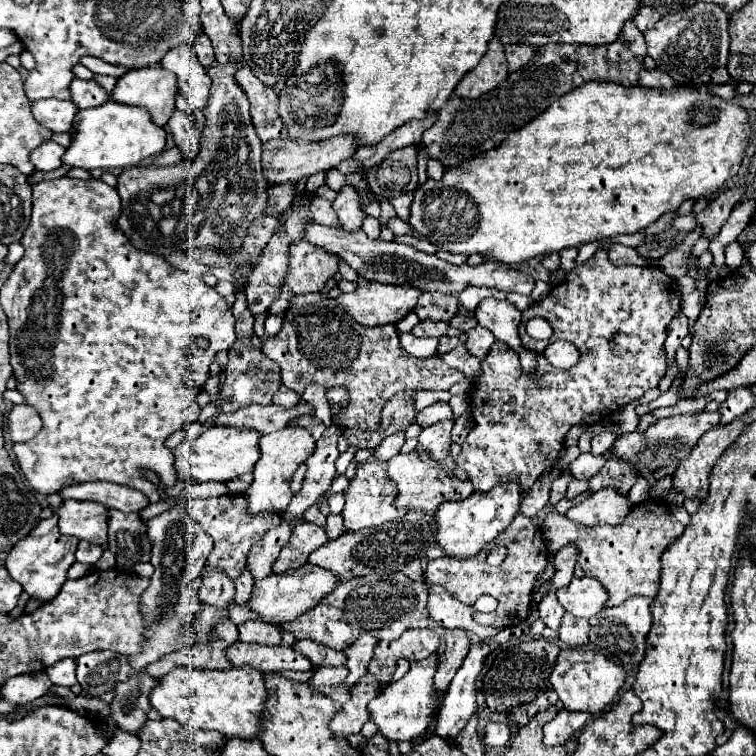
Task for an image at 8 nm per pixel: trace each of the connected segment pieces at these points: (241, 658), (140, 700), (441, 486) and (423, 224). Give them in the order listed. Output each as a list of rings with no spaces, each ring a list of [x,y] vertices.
[[[235,642],[233,646],[227,648],[227,658],[233,666],[249,664],[261,674],[269,672],[285,672],[285,670],[297,670],[297,672],[307,672],[311,670],[309,658],[303,654],[295,652],[289,646],[277,644],[277,646],[259,646],[259,644],[243,644]]]
[[[131,676],[127,682],[117,684],[115,700],[111,702],[111,718],[117,726],[133,736],[139,736],[145,722],[149,720],[147,714],[151,710],[149,704],[149,690],[155,686],[155,678],[151,676]]]
[[[415,452],[411,454],[397,454],[389,464],[389,478],[397,484],[397,496],[395,496],[395,506],[397,508],[409,508],[409,510],[423,510],[427,514],[435,514],[435,508],[443,502],[461,502],[465,500],[471,492],[473,486],[471,482],[463,482],[455,476],[449,476],[441,468],[431,468],[419,460]]]
[[[583,82],[577,86],[573,92],[561,96],[553,106],[549,106],[543,114],[539,114],[535,120],[525,124],[515,132],[515,144],[509,140],[503,140],[497,148],[479,154],[475,158],[465,160],[459,166],[447,166],[443,172],[441,180],[431,180],[427,178],[413,196],[411,202],[411,216],[409,224],[411,228],[427,242],[435,244],[441,250],[453,252],[453,254],[481,254],[489,260],[495,260],[499,264],[523,264],[531,258],[549,254],[549,252],[559,252],[563,248],[579,248],[587,242],[597,242],[605,240],[611,236],[621,236],[621,234],[635,234],[649,224],[653,224],[663,212],[677,210],[681,202],[687,198],[699,198],[699,196],[709,196],[715,190],[719,190],[731,176],[737,174],[739,164],[743,160],[745,148],[751,138],[751,124],[747,120],[745,110],[733,102],[733,100],[721,100],[717,96],[711,96],[705,86],[701,90],[687,90],[687,88],[675,88],[675,90],[657,90],[657,88],[645,88],[645,86],[623,86],[617,82]]]

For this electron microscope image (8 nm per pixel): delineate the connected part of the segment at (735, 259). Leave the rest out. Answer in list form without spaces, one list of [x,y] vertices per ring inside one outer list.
[[[729,244],[725,248],[725,264],[731,268],[731,270],[737,270],[741,266],[741,260],[743,260],[743,252],[741,252],[741,246],[739,244]]]

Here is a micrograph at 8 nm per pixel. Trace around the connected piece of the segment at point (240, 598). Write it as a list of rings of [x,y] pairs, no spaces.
[[[245,566],[243,574],[235,580],[235,586],[237,586],[237,594],[235,594],[235,602],[237,604],[245,604],[247,602],[247,596],[251,594],[251,584],[253,584],[253,576],[249,572],[249,568]]]

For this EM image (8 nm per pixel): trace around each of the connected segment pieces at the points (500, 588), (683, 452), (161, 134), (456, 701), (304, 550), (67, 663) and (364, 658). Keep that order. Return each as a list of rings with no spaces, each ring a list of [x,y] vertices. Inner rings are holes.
[[[517,514],[513,518],[513,522],[509,524],[509,528],[505,532],[501,532],[489,544],[489,548],[483,550],[479,556],[473,556],[471,560],[451,560],[451,558],[429,560],[423,576],[425,576],[427,586],[439,584],[447,592],[451,592],[451,596],[461,600],[463,604],[475,604],[475,600],[481,594],[491,594],[493,598],[497,598],[499,608],[493,614],[473,612],[473,620],[477,624],[495,626],[497,630],[503,630],[507,626],[515,626],[515,624],[527,620],[529,608],[533,602],[533,586],[545,568],[547,568],[547,542],[543,538],[543,532],[533,524],[531,518]],[[495,546],[505,546],[507,556],[499,566],[489,566],[487,556],[489,556],[491,548],[495,548]]]
[[[699,412],[691,416],[671,416],[657,420],[657,424],[649,426],[645,432],[625,432],[621,434],[611,450],[607,450],[603,456],[607,460],[623,460],[631,464],[641,478],[645,478],[649,484],[655,484],[659,478],[671,476],[675,468],[681,464],[681,460],[691,452],[691,448],[697,444],[699,436],[703,436],[707,430],[719,424],[717,412]]]
[[[109,100],[97,108],[79,110],[77,116],[83,118],[75,122],[71,146],[63,154],[63,164],[67,166],[85,170],[129,168],[165,148],[165,130],[153,126],[151,116],[147,116],[147,112],[143,112],[141,108],[127,108],[125,104],[115,104],[113,100]]]
[[[471,644],[463,666],[457,670],[455,678],[451,680],[447,692],[443,694],[443,704],[437,712],[437,736],[449,740],[457,738],[459,732],[465,728],[469,718],[477,712],[475,704],[475,678],[483,666],[483,660],[489,652],[497,646],[491,644]]]
[[[303,522],[297,524],[293,528],[293,534],[289,538],[289,542],[281,548],[277,560],[273,562],[273,572],[287,572],[291,568],[299,568],[301,564],[307,562],[307,556],[319,548],[323,542],[327,542],[327,534],[325,528],[319,528],[311,522]]]
[[[73,658],[59,660],[59,662],[53,664],[51,668],[47,668],[47,676],[51,678],[53,684],[59,684],[59,686],[73,686],[73,684],[77,684]]]
[[[361,636],[357,638],[351,646],[347,646],[343,652],[345,652],[345,666],[349,670],[347,678],[345,678],[345,686],[353,686],[365,672],[367,672],[367,664],[373,656],[373,648],[377,644],[377,638],[373,636]]]

